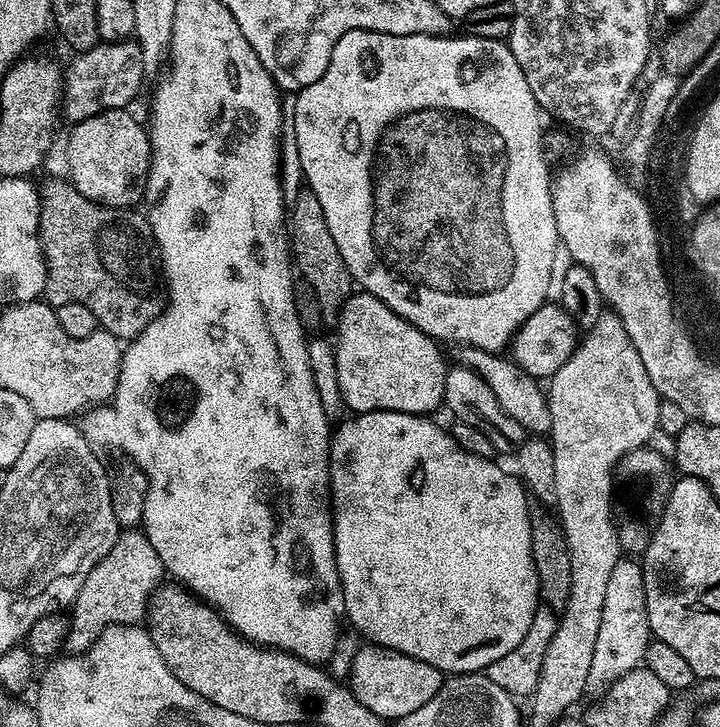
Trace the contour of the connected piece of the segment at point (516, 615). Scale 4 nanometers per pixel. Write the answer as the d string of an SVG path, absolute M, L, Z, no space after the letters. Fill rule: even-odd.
M361 412L351 417L340 429L333 431L330 436L330 447L328 449L328 469L332 475L332 537L336 543L336 565L340 575L340 589L344 595L344 616L361 632L365 641L373 644L380 644L383 648L398 650L410 658L418 658L422 662L430 662L439 672L445 674L480 674L502 658L504 654L514 650L525 638L527 631L530 630L531 623L534 622L534 616L537 609L541 607L540 587L538 586L538 574L534 566L532 557L532 527L530 526L530 507L528 508L529 493L526 491L523 483L515 475L507 476L502 469L496 465L495 459L487 460L478 458L478 454L470 454L470 450L462 450L462 446L453 438L451 431L447 427L439 428L427 415L415 416L405 412Z

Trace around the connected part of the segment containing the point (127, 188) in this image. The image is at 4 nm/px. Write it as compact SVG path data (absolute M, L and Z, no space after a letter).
M115 108L71 125L67 175L70 183L96 204L135 209L143 201L152 161L152 144L148 140L147 127L139 124L130 113L128 108Z

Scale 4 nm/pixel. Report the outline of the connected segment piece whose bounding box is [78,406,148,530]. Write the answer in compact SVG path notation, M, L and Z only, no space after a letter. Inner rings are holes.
M111 406L90 408L79 417L78 427L86 442L96 451L96 457L104 461L109 480L112 481L112 505L114 518L121 529L136 530L144 523L148 479L146 474L129 456L124 455L124 447L118 438L118 414Z

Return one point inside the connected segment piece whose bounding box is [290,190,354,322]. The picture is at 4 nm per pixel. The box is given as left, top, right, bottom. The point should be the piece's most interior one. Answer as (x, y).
(316, 257)

